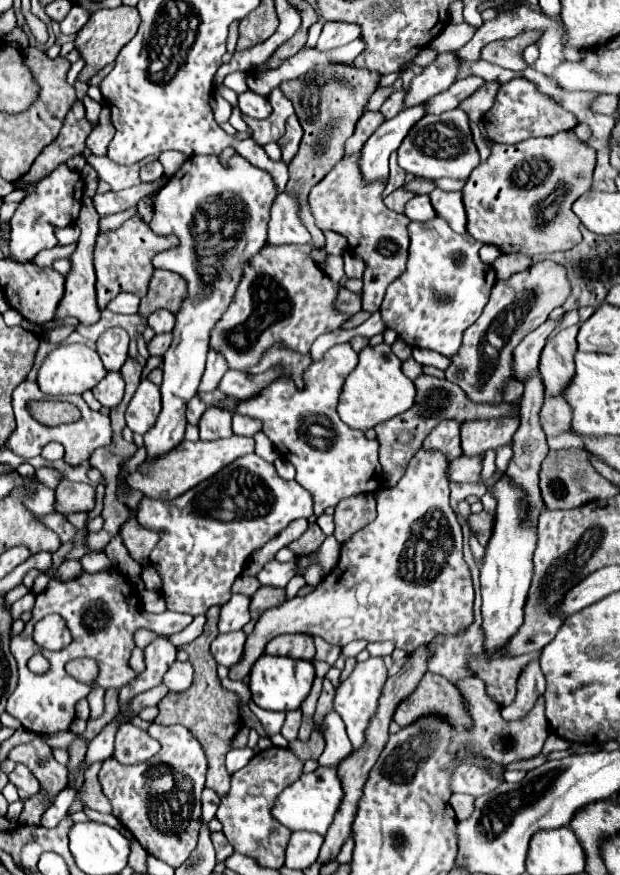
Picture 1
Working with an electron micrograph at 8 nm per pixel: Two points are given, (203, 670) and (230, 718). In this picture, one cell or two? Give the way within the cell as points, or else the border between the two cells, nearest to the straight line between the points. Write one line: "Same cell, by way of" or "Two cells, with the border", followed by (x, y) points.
Same cell, by way of (226, 710)

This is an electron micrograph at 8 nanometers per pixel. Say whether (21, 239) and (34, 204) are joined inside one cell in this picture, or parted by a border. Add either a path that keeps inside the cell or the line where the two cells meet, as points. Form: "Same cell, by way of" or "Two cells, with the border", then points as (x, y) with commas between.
Same cell, by way of (29, 221)

